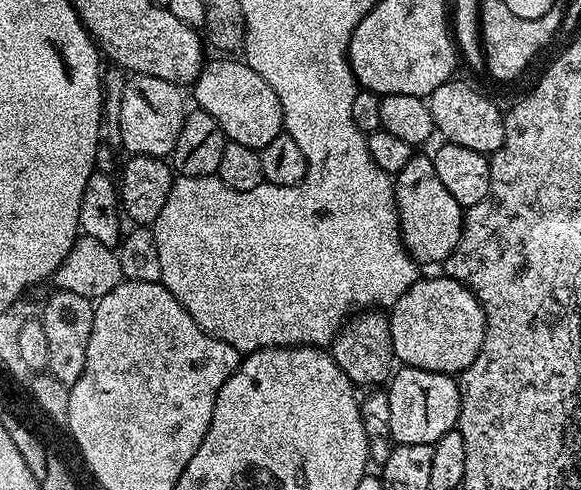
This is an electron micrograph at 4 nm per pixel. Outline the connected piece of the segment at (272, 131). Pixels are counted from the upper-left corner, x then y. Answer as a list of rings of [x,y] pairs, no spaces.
[[[209,59],[205,63],[194,85],[199,111],[210,113],[231,143],[257,150],[265,148],[286,128],[278,94],[274,94],[274,90],[270,90],[270,82],[266,82],[266,78],[262,78],[262,74],[244,63],[243,59],[216,59],[220,60]]]

